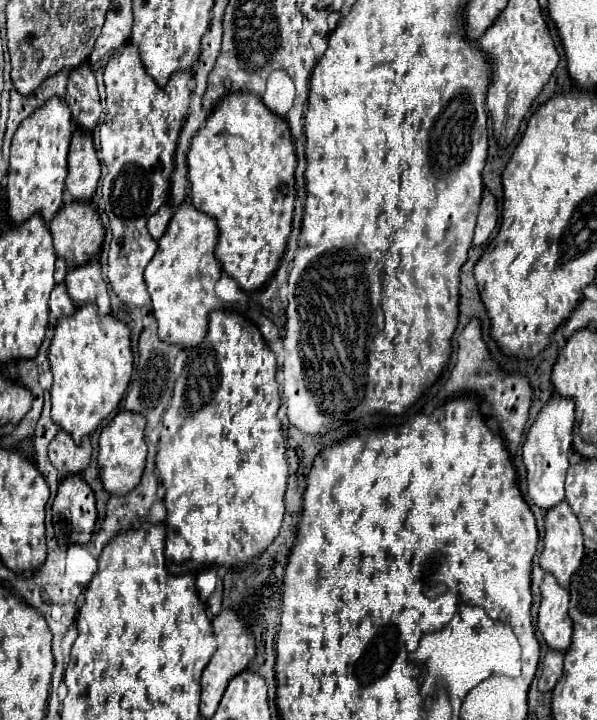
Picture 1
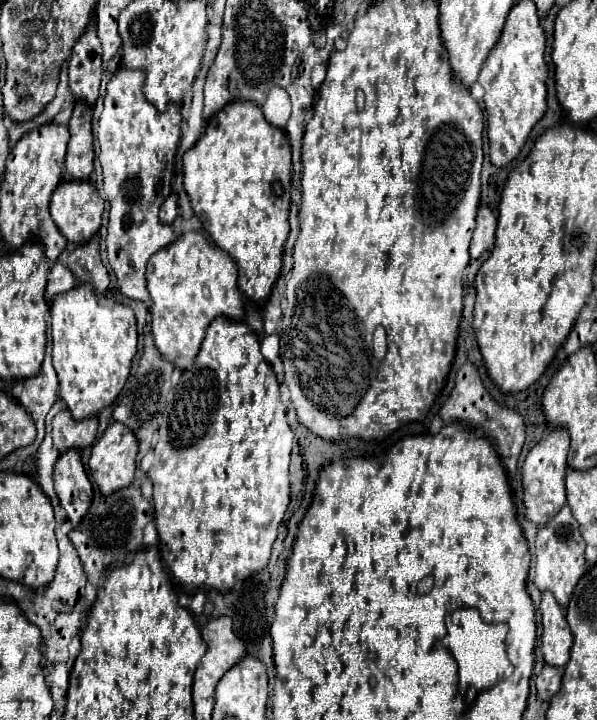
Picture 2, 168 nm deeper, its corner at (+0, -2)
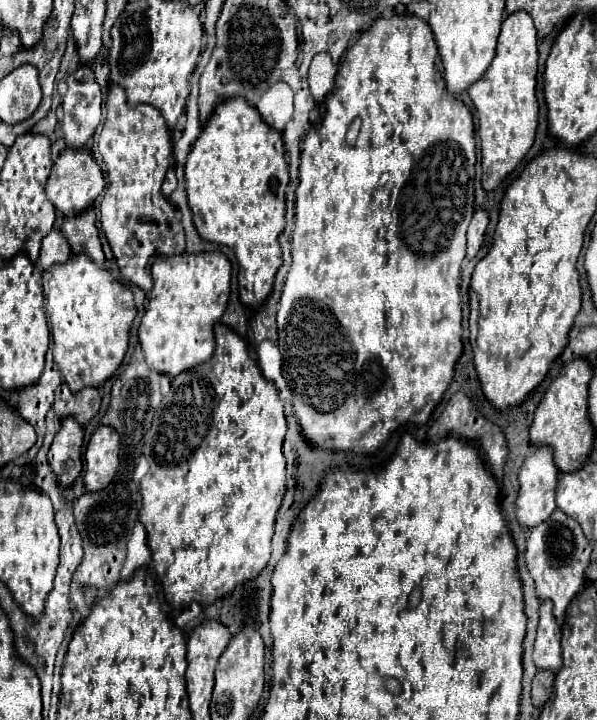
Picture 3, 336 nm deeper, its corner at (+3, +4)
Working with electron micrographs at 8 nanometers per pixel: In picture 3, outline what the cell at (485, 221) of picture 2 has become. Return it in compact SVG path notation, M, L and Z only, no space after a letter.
M477 211L473 215L469 229L467 229L467 259L473 259L479 253L483 239L485 239L487 223L489 223L489 217L487 217L485 211Z

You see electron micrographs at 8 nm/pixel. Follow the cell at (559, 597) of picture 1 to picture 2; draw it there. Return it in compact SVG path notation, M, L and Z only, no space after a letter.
M542 591L540 599L540 613L542 613L542 653L548 665L564 667L570 657L572 647L572 633L566 623L564 609L556 603L550 591Z

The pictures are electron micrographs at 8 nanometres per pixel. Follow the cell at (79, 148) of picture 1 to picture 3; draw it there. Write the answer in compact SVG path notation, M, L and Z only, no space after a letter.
M81 63L67 75L67 93L61 99L61 129L69 147L83 147L101 121L101 93L93 67Z

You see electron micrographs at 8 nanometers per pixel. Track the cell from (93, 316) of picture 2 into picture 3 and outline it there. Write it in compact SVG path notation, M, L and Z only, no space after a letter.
M83 253L71 255L65 263L55 263L49 269L49 275L47 317L57 367L73 391L99 387L113 375L127 353L129 329L137 315L133 293L105 267L97 265Z

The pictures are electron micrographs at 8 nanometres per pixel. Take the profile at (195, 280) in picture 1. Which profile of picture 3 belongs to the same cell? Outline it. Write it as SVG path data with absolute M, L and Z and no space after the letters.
M183 253L177 257L157 257L153 263L155 287L139 325L139 343L147 365L163 375L179 373L211 359L215 349L215 323L227 309L231 263L223 253Z

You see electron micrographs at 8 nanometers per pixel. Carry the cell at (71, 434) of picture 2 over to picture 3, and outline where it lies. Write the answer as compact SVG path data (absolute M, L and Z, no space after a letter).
M61 383L55 389L55 413L59 419L65 419L65 415L73 415L81 425L91 421L101 407L101 395L97 387L85 387L77 393L73 393L67 383Z

